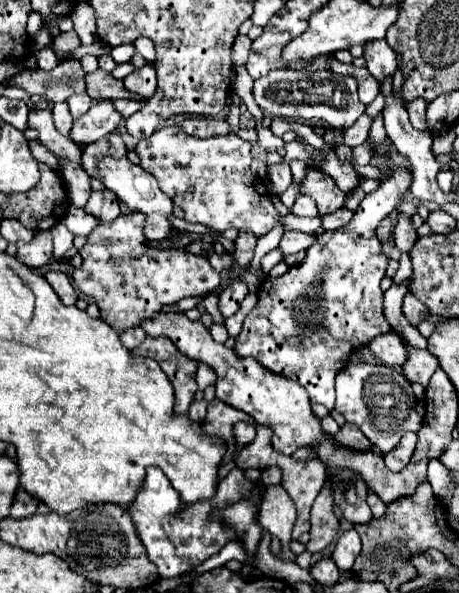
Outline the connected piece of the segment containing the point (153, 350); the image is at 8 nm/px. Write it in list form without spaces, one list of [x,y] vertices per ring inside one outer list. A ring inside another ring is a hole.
[[[146,335],[144,343],[132,349],[132,355],[150,357],[162,367],[162,371],[168,375],[174,387],[176,415],[188,415],[188,407],[194,401],[194,393],[198,391],[196,387],[198,363],[194,359],[188,359],[184,353],[180,353],[178,347],[168,337],[148,337]]]

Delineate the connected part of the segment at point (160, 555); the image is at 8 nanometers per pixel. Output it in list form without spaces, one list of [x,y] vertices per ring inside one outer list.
[[[148,467],[146,479],[140,485],[134,501],[126,511],[130,513],[138,539],[142,541],[148,559],[156,565],[160,577],[178,577],[188,573],[192,567],[204,563],[212,555],[216,555],[228,541],[234,541],[238,535],[232,527],[224,527],[220,517],[212,517],[212,511],[232,507],[242,499],[252,499],[252,491],[258,483],[248,481],[244,471],[234,467],[216,487],[216,495],[206,501],[196,503],[182,503],[180,493],[170,485],[168,477],[162,469]]]

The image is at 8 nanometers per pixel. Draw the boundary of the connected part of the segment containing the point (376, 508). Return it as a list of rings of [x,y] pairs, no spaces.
[[[368,489],[368,505],[370,505],[374,517],[382,517],[386,511],[386,503],[372,489]]]

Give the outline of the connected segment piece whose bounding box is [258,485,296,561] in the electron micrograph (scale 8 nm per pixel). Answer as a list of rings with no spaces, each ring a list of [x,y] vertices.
[[[268,485],[264,489],[264,499],[260,505],[258,523],[282,541],[280,559],[284,559],[284,561],[294,559],[294,553],[288,549],[294,519],[296,519],[296,507],[294,507],[290,495],[284,491],[284,487],[282,485]]]

